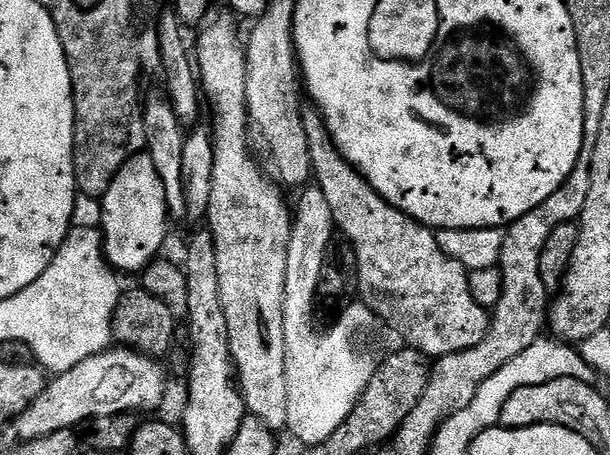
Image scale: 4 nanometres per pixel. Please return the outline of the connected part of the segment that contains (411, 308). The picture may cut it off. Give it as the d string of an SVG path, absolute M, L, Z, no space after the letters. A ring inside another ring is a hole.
M315 107L304 108L304 125L306 142L310 142L314 184L322 190L322 194L326 194L332 223L338 226L339 235L341 232L348 239L347 247L358 270L358 296L363 307L370 309L379 323L381 320L390 331L397 332L407 347L418 350L423 356L439 358L478 346L478 342L482 342L482 338L486 338L488 333L490 312L489 309L478 306L478 302L474 302L474 296L470 294L468 269L462 266L462 262L454 262L454 258L444 253L442 246L438 246L433 229L425 228L423 224L412 220L402 210L386 202L386 198L382 198L382 194L378 194L374 186L366 182L364 175L338 150L324 124L324 117Z

